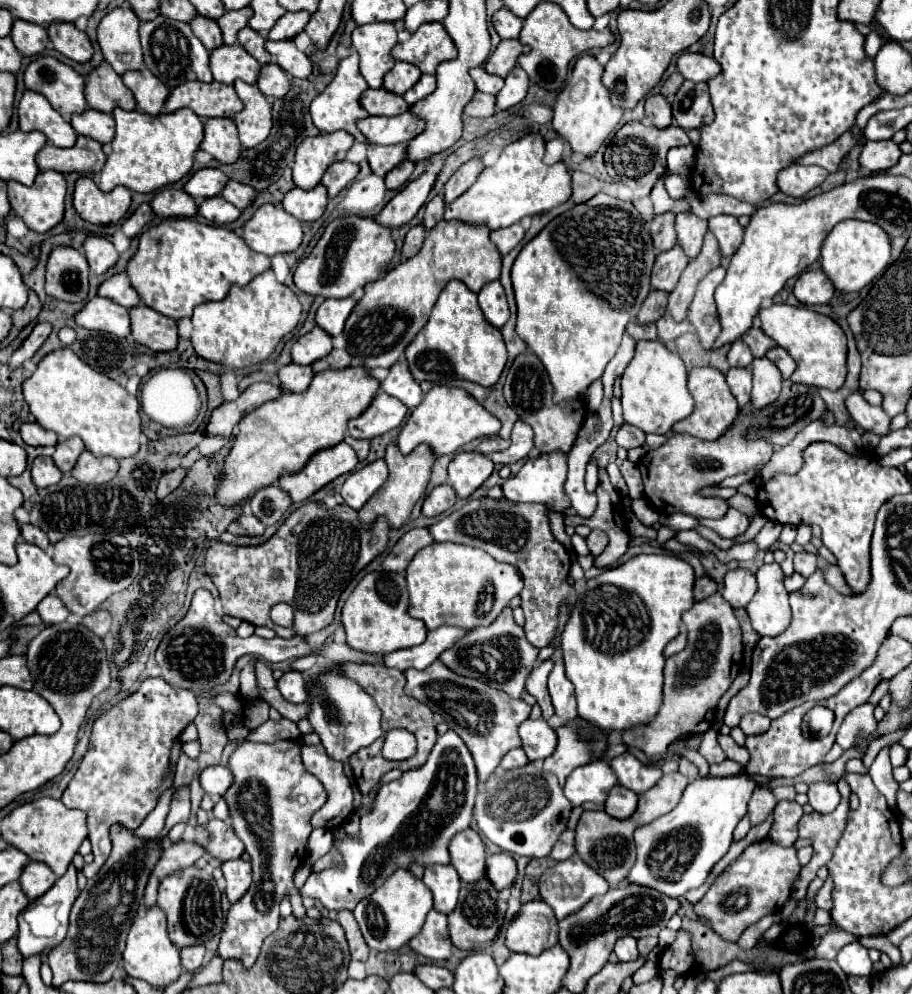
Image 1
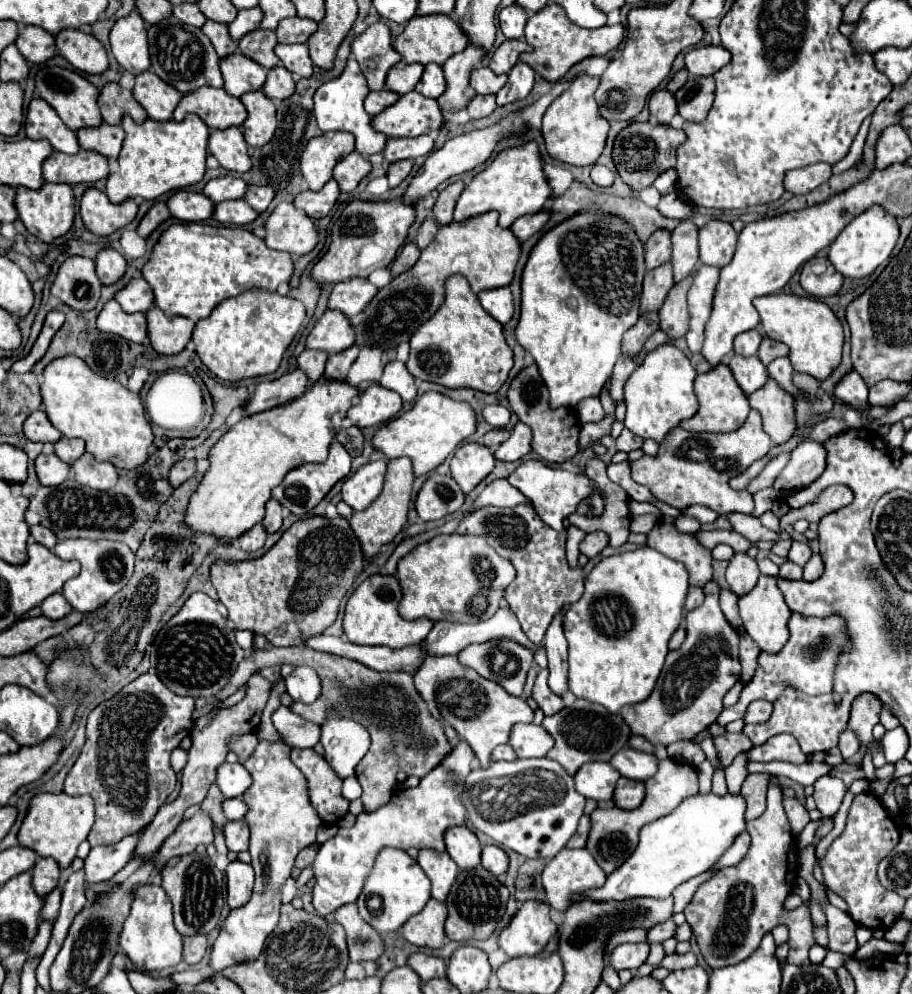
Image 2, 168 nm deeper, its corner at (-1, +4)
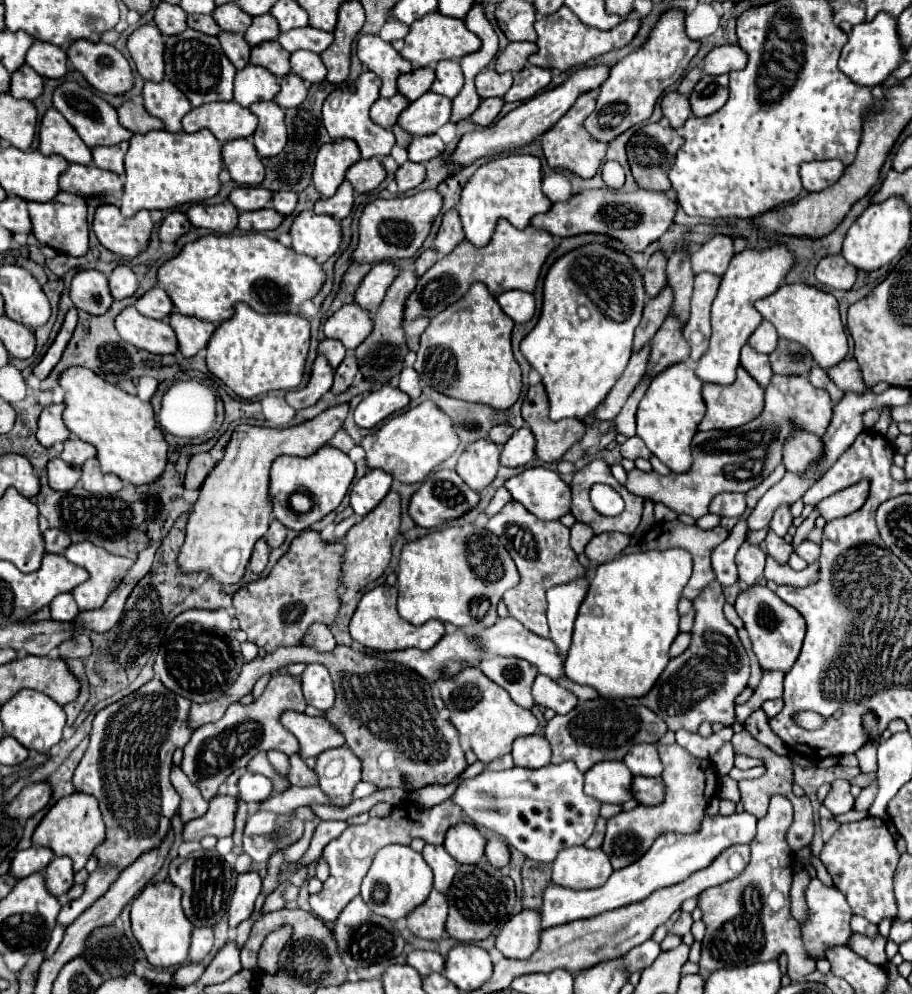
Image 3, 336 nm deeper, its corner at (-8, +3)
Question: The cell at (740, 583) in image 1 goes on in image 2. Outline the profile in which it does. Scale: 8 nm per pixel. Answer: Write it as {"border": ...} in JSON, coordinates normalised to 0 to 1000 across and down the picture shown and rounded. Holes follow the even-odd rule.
{"border":[[[806,556],[797,570],[797,587],[806,599],[821,597],[832,582],[834,574],[830,570],[830,564],[823,562],[819,556]]]}

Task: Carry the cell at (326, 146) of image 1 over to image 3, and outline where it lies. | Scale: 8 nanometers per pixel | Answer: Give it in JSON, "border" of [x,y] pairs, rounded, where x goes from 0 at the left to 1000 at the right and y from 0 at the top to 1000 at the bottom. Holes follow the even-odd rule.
{"border":[[[382,139],[355,145],[351,149],[351,155],[346,157],[344,175],[342,175],[346,191],[355,199],[357,197],[366,197],[368,191],[371,191],[371,187],[377,183],[379,171],[386,165],[390,165],[393,161],[395,161],[395,151]]]}

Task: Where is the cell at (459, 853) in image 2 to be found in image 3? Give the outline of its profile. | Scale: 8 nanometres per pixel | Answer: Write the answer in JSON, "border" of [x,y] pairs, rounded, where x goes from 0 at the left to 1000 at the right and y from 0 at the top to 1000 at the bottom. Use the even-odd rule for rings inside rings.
{"border":[[[513,827],[496,831],[487,845],[487,853],[491,855],[491,859],[500,863],[504,869],[524,867],[531,861],[531,851],[533,851],[531,841],[524,837],[522,831]]]}

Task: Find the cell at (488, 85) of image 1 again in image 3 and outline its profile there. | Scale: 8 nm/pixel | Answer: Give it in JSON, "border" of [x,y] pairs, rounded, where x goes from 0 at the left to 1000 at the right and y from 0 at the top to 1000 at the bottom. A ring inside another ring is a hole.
{"border":[[[533,68],[522,74],[520,85],[522,85],[526,99],[542,99],[542,97],[550,99],[555,95],[555,91],[561,87],[561,74],[557,74],[557,72],[546,74],[544,70]]]}

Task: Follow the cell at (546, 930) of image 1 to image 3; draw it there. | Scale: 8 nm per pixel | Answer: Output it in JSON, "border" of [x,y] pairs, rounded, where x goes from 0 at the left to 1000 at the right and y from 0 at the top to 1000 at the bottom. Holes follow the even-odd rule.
{"border":[[[572,915],[561,922],[544,940],[542,954],[557,964],[579,964],[592,948],[592,920],[588,915]]]}

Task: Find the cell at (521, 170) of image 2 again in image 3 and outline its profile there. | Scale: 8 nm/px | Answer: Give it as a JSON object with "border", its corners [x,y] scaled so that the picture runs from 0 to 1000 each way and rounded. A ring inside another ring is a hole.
{"border":[[[559,155],[559,157],[546,157],[529,165],[509,187],[502,205],[502,215],[507,221],[511,241],[522,249],[531,249],[539,241],[539,233],[548,219],[555,219],[566,229],[577,229],[583,217],[596,215],[605,207],[603,201],[594,195],[592,185],[594,185],[594,173],[592,173],[592,161],[588,157]]]}

